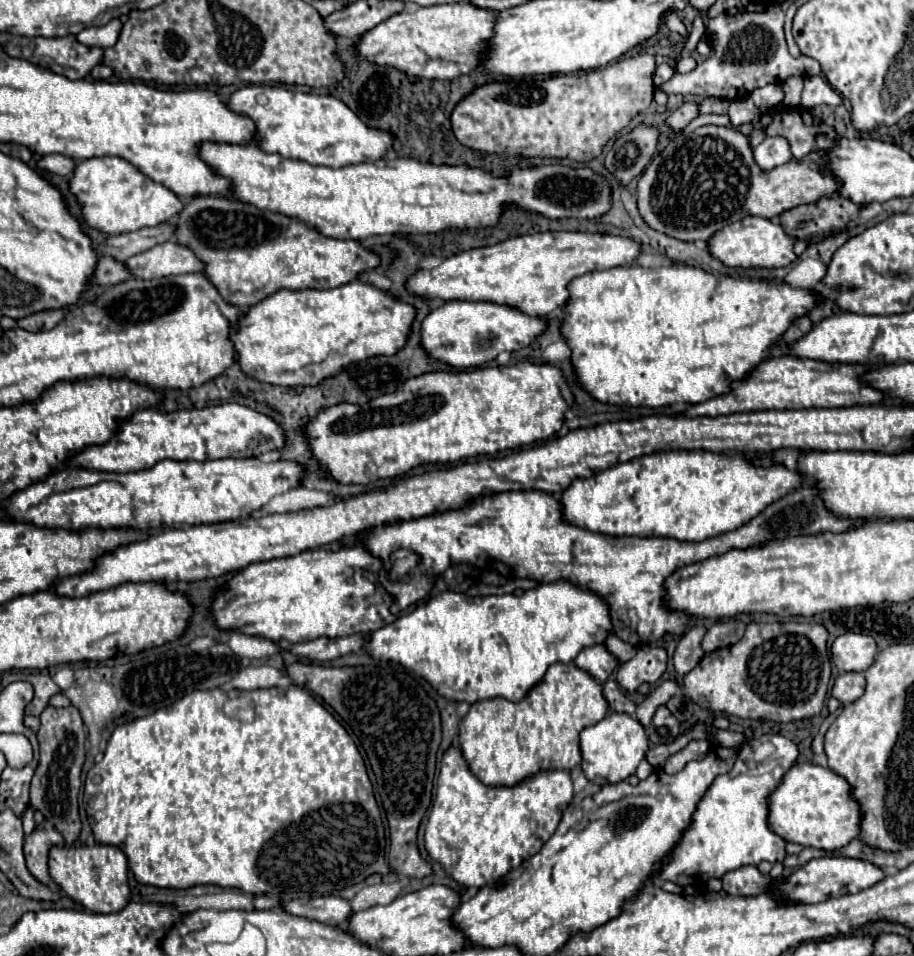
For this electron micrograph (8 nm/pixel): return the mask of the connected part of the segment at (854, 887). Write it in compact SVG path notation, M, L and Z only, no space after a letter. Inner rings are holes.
M820 857L812 859L806 865L802 865L798 871L790 875L788 881L780 885L780 891L786 899L790 901L800 901L800 903L820 903L830 897L840 897L848 893L856 893L862 889L868 889L882 881L886 875L880 867L876 867L870 861L864 859L852 859L852 857Z

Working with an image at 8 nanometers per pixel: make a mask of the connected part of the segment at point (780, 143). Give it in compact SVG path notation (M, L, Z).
M766 137L756 149L754 149L754 159L756 163L768 171L778 165L784 165L792 159L790 143L786 137Z

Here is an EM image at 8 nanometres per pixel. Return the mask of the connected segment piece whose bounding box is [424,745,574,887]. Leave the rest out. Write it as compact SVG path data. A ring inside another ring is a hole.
M454 745L444 753L444 759L442 759L442 767L438 775L438 791L432 805L432 813L428 817L426 835L424 835L426 851L460 885L484 887L488 883L502 879L508 873L508 869L514 869L524 859L540 851L540 847L554 835L562 819L562 811L568 807L572 797L574 797L572 777L568 771L558 771L558 769L540 771L512 787L488 787L474 777L460 747Z

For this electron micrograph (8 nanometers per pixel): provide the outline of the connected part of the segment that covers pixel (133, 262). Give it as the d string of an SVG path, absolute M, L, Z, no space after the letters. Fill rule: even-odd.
M176 239L160 243L136 257L130 257L126 261L126 267L132 271L136 279L198 273L206 269L206 265L196 257L196 253L190 247L180 245Z

